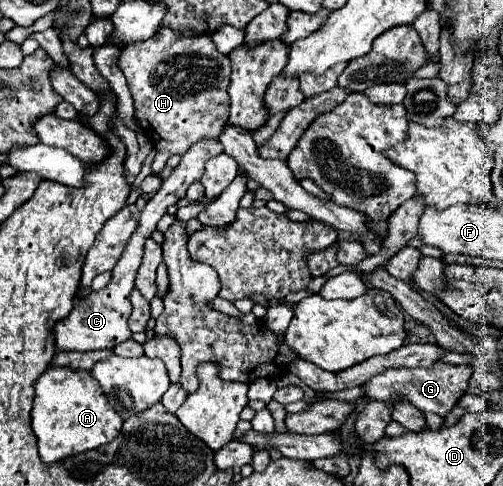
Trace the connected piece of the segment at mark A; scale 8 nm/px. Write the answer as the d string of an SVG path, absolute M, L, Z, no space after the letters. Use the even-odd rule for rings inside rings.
M50 365L34 385L34 403L32 403L32 431L38 441L38 455L44 463L62 461L68 455L84 453L96 449L108 441L114 441L120 435L122 419L108 403L100 383L92 377L90 371L70 369Z

